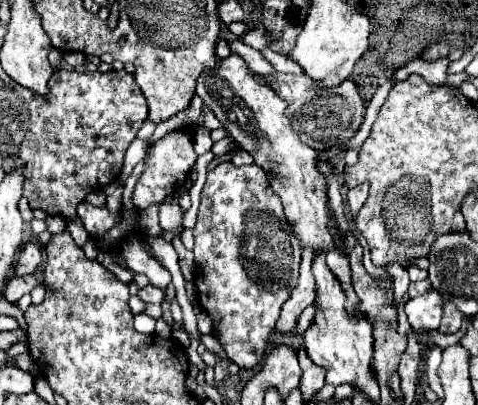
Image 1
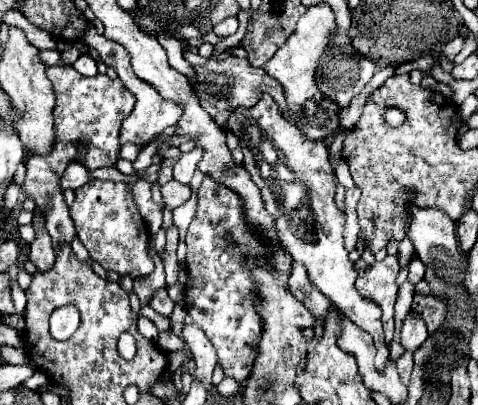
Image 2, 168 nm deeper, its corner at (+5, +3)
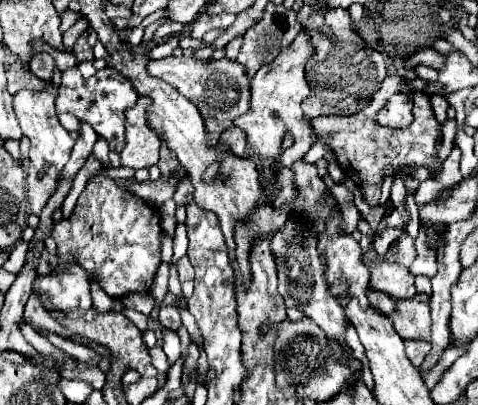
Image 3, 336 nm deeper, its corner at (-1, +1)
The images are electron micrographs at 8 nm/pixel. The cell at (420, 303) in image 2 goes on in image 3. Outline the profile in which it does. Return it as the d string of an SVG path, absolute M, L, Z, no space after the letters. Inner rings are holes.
M370 290L370 300L392 320L402 338L430 338L430 296L416 294L406 302L390 302L386 294L374 294L374 290Z

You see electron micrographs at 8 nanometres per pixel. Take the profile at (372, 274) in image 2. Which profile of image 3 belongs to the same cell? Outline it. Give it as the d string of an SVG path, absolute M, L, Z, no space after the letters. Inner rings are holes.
M404 234L398 238L396 248L388 250L384 258L376 258L372 264L368 264L372 278L370 286L376 292L384 292L394 300L414 298L414 276L410 274L410 264L416 258L414 240Z

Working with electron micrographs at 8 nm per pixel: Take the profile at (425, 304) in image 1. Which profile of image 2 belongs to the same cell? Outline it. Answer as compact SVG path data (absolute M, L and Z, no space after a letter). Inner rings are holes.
M408 312L404 326L402 326L402 334L400 334L402 348L408 352L416 352L420 344L424 344L426 338L428 338L428 332L426 332L424 322L414 312Z

